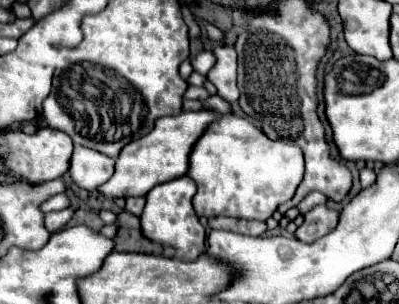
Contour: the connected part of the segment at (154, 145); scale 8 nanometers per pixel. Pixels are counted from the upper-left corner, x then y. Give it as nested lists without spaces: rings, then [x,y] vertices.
[[[200,109],[200,111],[182,111],[176,117],[164,117],[158,119],[154,129],[144,135],[144,139],[138,139],[136,143],[130,143],[120,151],[116,159],[116,171],[114,175],[98,187],[98,191],[106,197],[144,197],[154,185],[182,177],[188,171],[188,155],[192,151],[192,145],[196,139],[204,133],[204,129],[216,119],[212,111]]]

